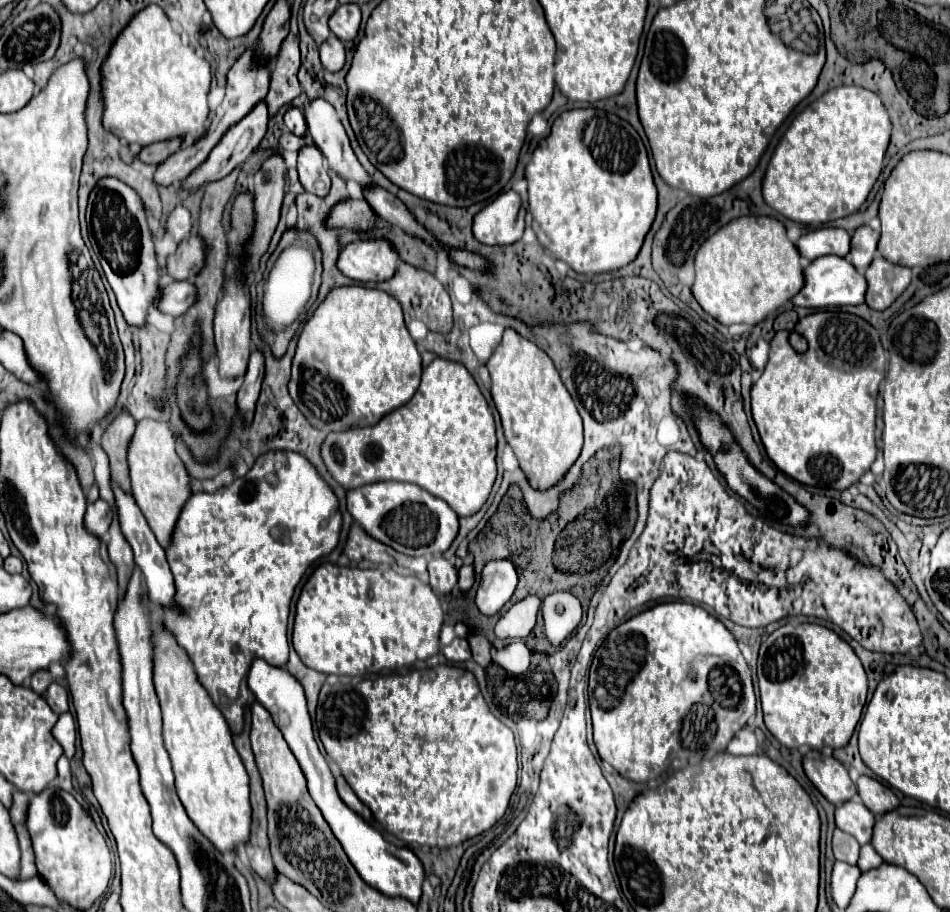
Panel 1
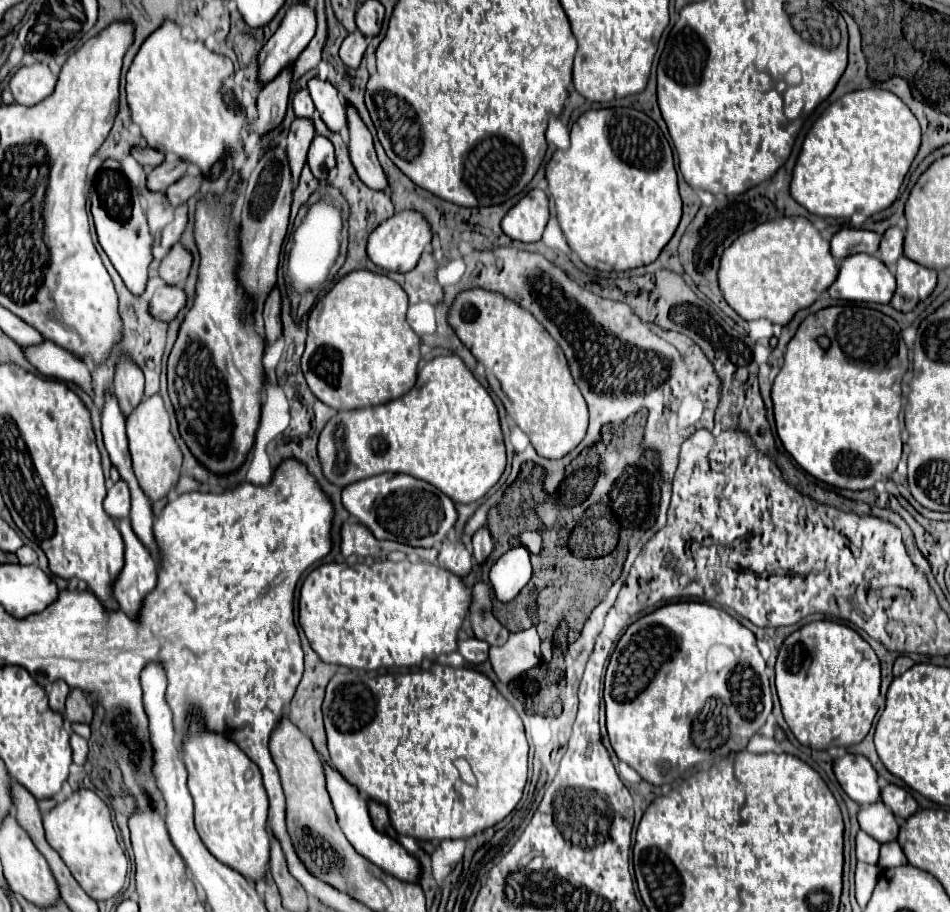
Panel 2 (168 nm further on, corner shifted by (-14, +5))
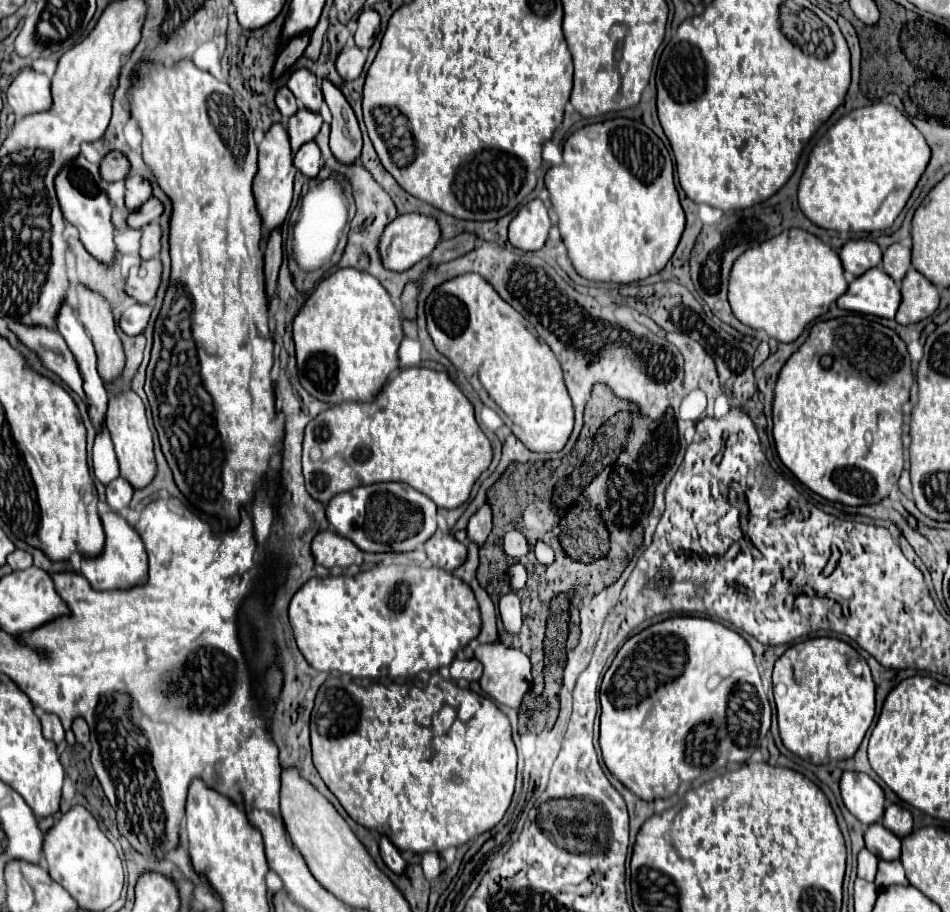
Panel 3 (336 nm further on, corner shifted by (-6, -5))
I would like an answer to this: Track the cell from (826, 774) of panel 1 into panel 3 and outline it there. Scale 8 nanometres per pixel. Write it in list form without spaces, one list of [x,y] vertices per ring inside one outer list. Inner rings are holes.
[[[844,772],[840,778],[840,794],[846,808],[864,824],[878,822],[884,814],[884,792],[864,772]]]

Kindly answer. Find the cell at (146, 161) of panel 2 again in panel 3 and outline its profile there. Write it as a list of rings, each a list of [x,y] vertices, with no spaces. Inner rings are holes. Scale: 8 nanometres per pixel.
[[[110,152],[100,164],[100,174],[106,182],[124,180],[130,174],[130,162],[122,152]]]

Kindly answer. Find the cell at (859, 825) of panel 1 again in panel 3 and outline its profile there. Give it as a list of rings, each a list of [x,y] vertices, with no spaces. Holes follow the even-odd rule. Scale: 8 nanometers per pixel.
[[[874,822],[864,830],[864,842],[866,848],[882,860],[896,860],[900,856],[900,838],[886,830],[880,822]]]

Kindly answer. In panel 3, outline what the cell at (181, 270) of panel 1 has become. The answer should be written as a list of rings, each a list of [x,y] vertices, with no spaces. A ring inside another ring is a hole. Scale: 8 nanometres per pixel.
[[[152,258],[142,266],[130,268],[126,280],[126,292],[140,304],[150,304],[156,298],[160,282],[162,282],[162,262],[160,258]]]

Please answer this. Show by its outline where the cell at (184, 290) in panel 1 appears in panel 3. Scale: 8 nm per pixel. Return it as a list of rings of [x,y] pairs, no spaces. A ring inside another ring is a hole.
[[[134,304],[134,306],[130,306],[130,308],[126,308],[126,310],[122,312],[120,328],[122,328],[126,334],[136,336],[136,334],[144,332],[144,328],[148,326],[150,314],[152,314],[152,306],[140,306],[140,304]]]

